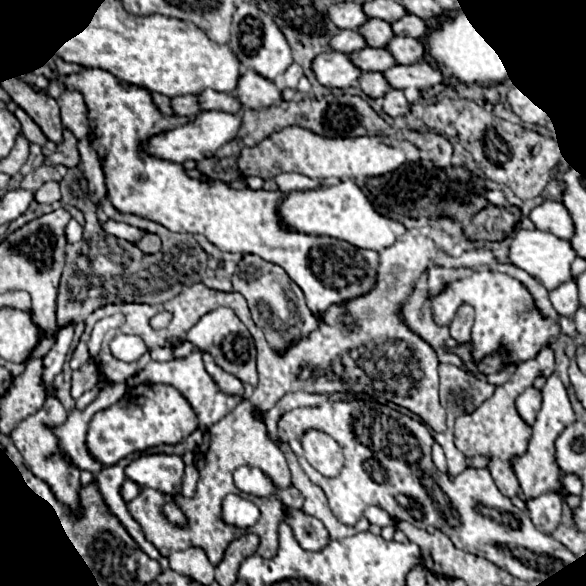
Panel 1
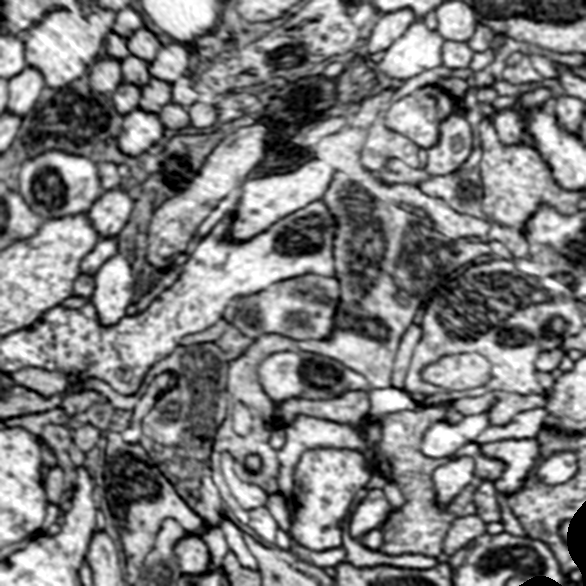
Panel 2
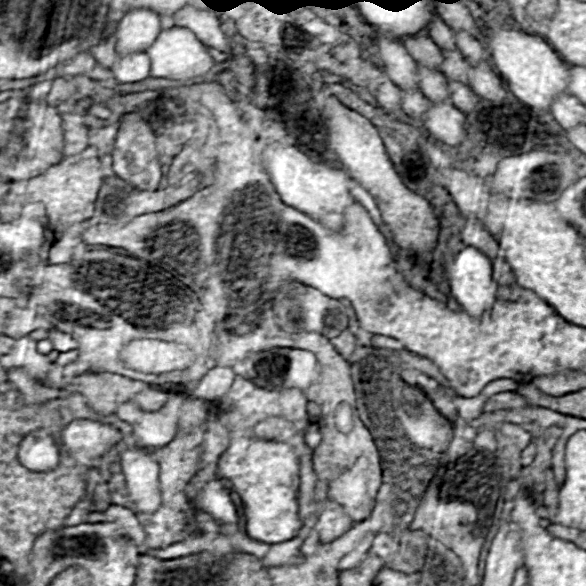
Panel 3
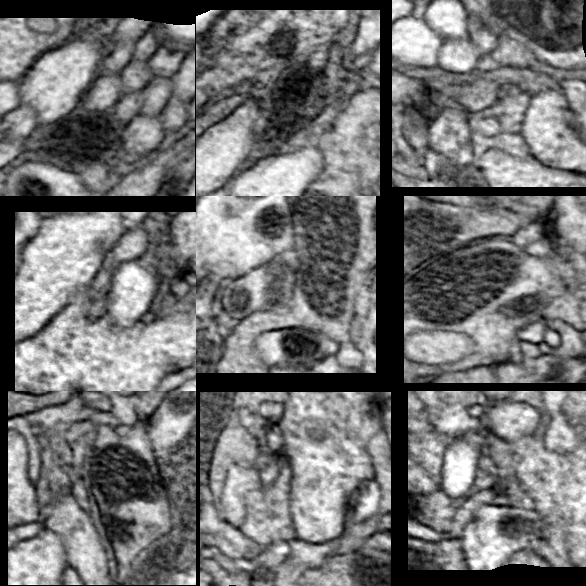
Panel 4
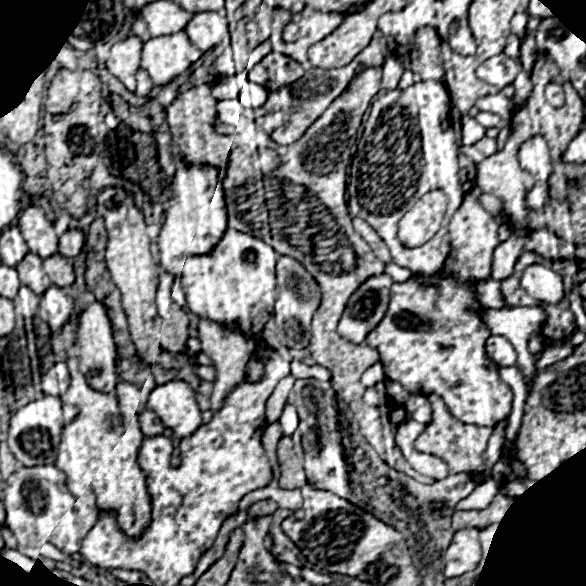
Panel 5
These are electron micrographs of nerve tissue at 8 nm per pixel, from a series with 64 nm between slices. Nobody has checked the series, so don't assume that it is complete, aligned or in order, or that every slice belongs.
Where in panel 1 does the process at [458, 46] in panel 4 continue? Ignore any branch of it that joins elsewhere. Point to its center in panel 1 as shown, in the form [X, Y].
[564, 299]

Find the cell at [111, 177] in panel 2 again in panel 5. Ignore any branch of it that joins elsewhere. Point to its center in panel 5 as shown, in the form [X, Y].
[55, 381]

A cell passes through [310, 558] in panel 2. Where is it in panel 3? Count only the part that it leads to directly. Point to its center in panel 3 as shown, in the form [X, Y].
[242, 542]

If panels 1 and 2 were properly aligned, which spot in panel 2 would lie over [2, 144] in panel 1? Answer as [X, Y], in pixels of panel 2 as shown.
[29, 454]

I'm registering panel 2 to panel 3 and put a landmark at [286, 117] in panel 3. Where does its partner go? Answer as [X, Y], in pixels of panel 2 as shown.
[298, 119]

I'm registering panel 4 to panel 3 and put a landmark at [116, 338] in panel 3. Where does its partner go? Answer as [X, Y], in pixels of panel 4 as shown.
[481, 330]

